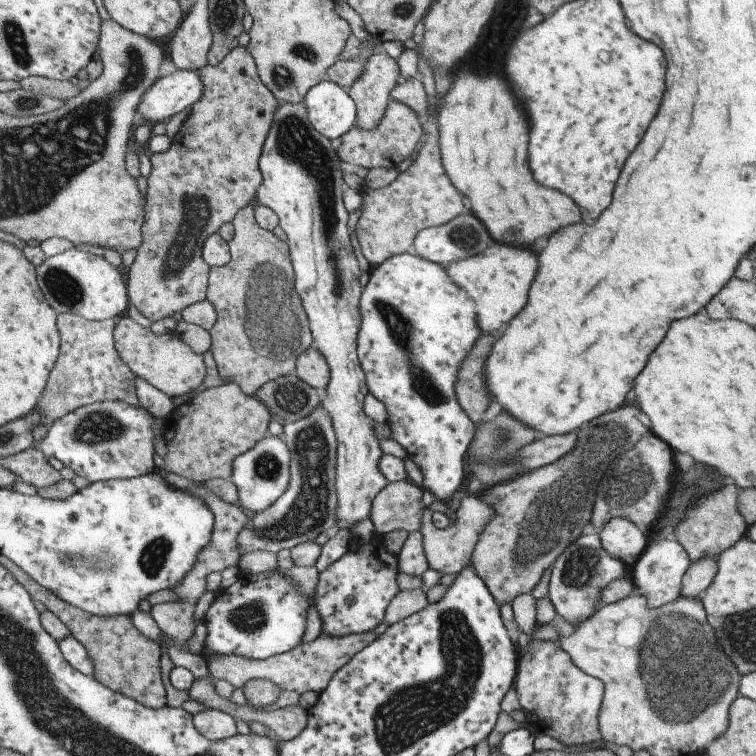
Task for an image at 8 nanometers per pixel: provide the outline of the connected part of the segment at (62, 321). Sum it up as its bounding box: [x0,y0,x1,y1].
[39,313,139,425]

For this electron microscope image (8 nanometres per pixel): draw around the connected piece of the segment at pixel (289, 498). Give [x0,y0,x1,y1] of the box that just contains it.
[239,404,338,553]

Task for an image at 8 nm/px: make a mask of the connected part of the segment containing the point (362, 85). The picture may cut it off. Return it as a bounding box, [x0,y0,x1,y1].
[349,51,401,130]

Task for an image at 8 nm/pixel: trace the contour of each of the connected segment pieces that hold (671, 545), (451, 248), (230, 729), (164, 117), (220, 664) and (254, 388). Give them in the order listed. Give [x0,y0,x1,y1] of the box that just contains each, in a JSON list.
[[629,538,690,609],[413,211,491,269],[194,709,237,741],[138,70,205,127],[200,631,379,695],[211,203,314,397]]

